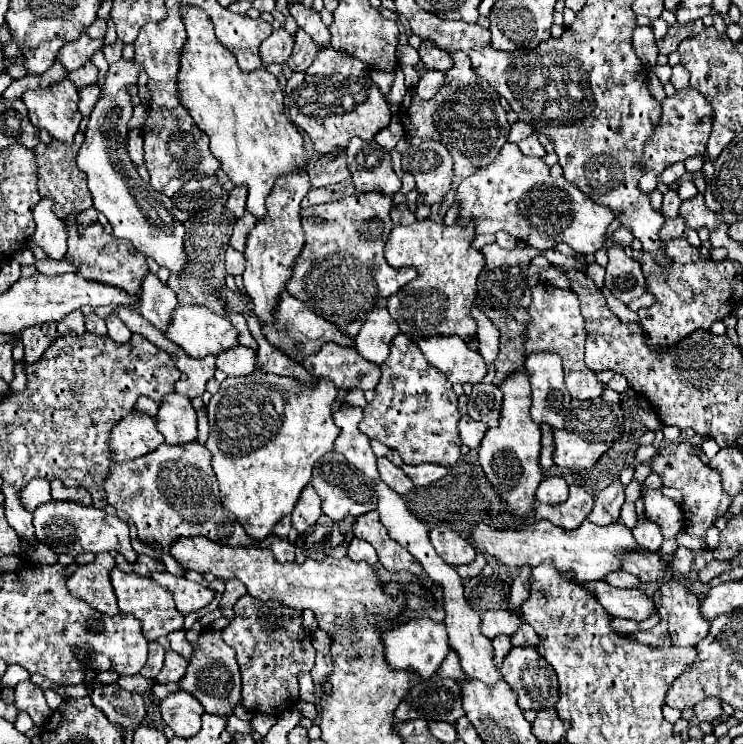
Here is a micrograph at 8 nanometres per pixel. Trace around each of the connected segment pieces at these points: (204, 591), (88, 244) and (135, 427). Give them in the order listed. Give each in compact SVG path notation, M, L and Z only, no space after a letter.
M152 572L150 578L170 590L170 594L174 596L176 608L184 616L190 612L198 612L200 608L204 608L206 604L210 604L214 600L214 592L210 588L190 582L184 576L174 576L170 572Z
M70 214L64 220L68 226L68 252L66 252L64 260L78 266L76 274L86 280L96 280L100 284L110 284L114 288L120 288L128 294L138 294L142 278L148 272L146 258L140 256L140 252L128 240L116 238L114 234L106 234L104 226L98 222L86 226L86 230L78 230L74 224L76 216L78 214Z
M132 410L124 416L110 434L116 462L128 462L156 450L164 442L164 436L156 428L156 420L140 410Z

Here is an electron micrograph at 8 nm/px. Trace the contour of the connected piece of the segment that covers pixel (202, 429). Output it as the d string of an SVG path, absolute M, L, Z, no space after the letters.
M206 408L198 410L198 442L204 444L208 438L208 416L206 416Z

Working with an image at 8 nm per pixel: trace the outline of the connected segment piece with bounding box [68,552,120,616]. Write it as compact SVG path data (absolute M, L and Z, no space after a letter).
M98 554L92 564L76 566L74 574L68 578L68 590L102 614L116 616L120 610L110 584L110 570L114 566L116 560L110 554Z

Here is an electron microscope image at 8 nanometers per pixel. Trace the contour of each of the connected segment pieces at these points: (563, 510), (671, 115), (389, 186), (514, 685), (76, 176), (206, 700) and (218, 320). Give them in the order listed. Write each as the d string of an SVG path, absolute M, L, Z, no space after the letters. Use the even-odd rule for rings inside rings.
M570 486L570 498L562 504L550 506L550 504L538 504L534 520L548 520L560 528L574 530L578 528L590 514L594 506L592 494L588 494L580 486Z
M692 88L678 90L674 96L668 96L662 104L662 118L656 128L654 138L648 140L644 148L642 168L656 170L656 174L662 174L668 164L684 162L688 156L704 156L706 158L706 140L710 138L712 130L712 108L706 102L706 98L700 92L694 92Z
M360 138L350 140L346 148L348 170L352 174L358 192L378 192L392 196L400 190L400 178L392 170L390 152L380 144L364 142Z
M514 646L510 654L504 658L500 672L510 688L518 694L518 704L524 710L542 710L552 708L558 702L558 680L554 668L546 664L546 660L538 654L534 646Z
M78 131L71 145L52 138L50 144L40 142L38 148L34 148L34 154L36 154L36 160L38 160L40 196L52 196L54 198L54 212L58 214L58 218L66 218L70 212L82 212L82 210L92 208L92 196L90 196L87 187L86 174L80 171L76 165L76 156L84 140L85 134ZM46 148L50 148L50 150L46 152Z
M202 632L198 638L198 646L194 648L194 656L188 664L186 676L180 680L182 690L192 692L192 696L204 706L206 712L216 716L230 716L234 708L242 700L242 686L240 686L240 670L236 664L234 650L222 640L220 632Z
M178 306L172 312L170 324L164 330L164 336L178 344L190 358L204 358L208 354L218 354L222 350L228 350L238 344L238 334L234 326L228 322L228 318L214 314L212 310L204 306Z

